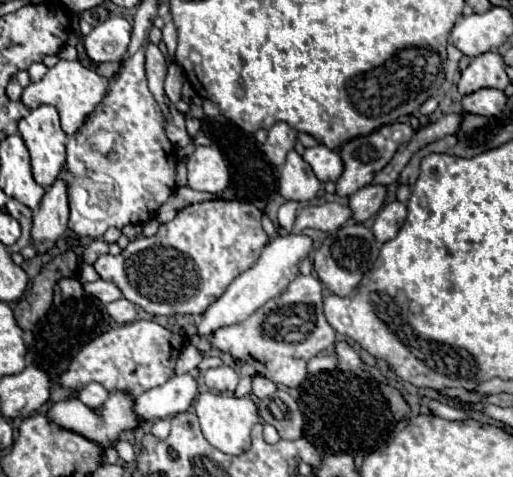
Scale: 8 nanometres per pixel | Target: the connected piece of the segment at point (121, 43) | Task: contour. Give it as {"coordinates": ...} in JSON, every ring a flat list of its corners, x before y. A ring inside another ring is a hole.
{"coordinates":[[109,17,85,37,85,51,95,63,121,61,129,47,131,23,125,17]]}

